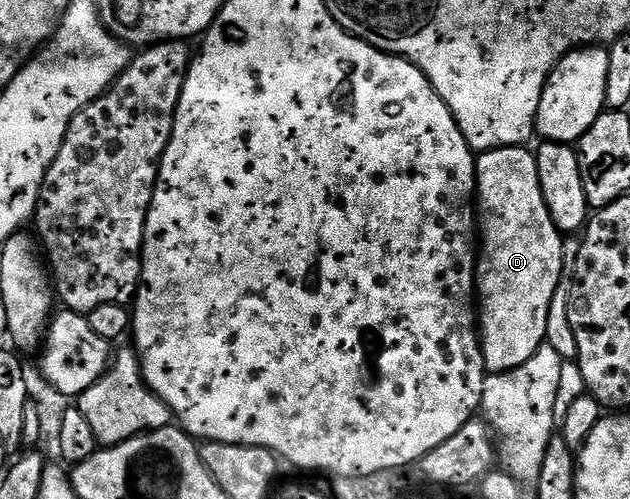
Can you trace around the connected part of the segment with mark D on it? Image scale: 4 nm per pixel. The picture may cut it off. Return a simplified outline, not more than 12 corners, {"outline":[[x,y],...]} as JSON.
{"outline":[[525,146],[476,159],[486,371],[542,345],[567,258]]}

